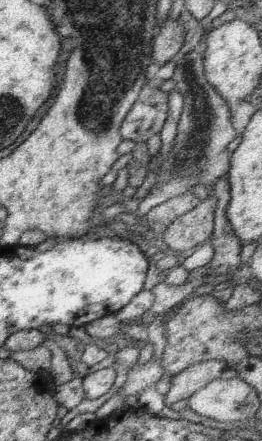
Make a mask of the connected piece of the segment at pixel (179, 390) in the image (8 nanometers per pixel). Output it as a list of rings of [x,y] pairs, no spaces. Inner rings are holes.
[[[202,361],[202,363],[194,363],[190,367],[186,367],[184,371],[180,371],[178,375],[174,375],[171,379],[171,387],[169,392],[164,396],[164,405],[170,407],[172,403],[179,402],[181,399],[187,400],[190,395],[194,395],[195,391],[202,389],[214,379],[226,379],[237,377],[236,365],[228,367],[228,363],[224,361]]]

